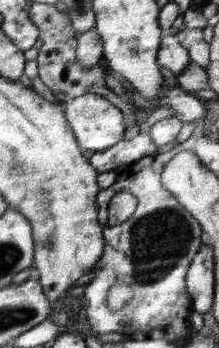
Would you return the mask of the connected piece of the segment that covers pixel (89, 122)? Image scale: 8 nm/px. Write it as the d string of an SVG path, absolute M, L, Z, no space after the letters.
M101 95L71 99L65 111L79 146L89 153L107 150L121 142L125 131L123 113Z

